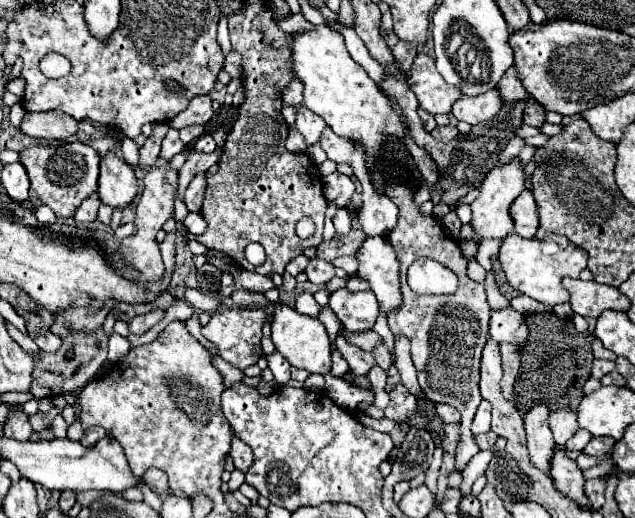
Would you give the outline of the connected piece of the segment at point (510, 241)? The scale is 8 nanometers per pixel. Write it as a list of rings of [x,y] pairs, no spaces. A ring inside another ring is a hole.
[[[519,235],[505,237],[501,251],[499,251],[499,263],[505,271],[505,277],[513,289],[519,293],[525,293],[541,303],[547,305],[559,305],[569,301],[569,293],[563,289],[561,279],[573,277],[577,279],[579,273],[587,267],[587,253],[581,247],[575,247],[569,239],[561,235],[551,235],[547,239],[523,239]]]

